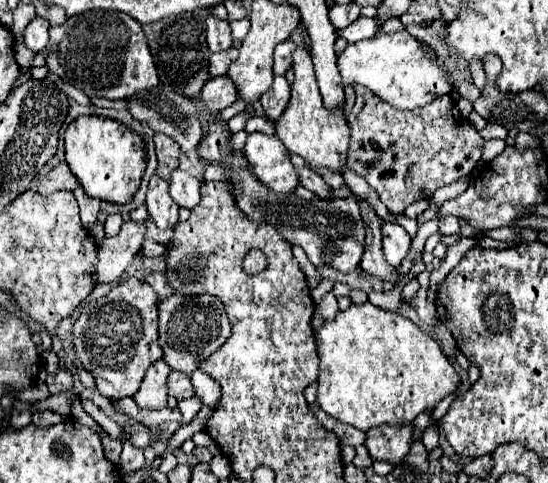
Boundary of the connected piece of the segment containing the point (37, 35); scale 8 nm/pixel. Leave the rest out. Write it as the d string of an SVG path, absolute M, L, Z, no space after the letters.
M37 16L25 30L25 44L33 52L43 52L47 42L49 42L49 22Z

